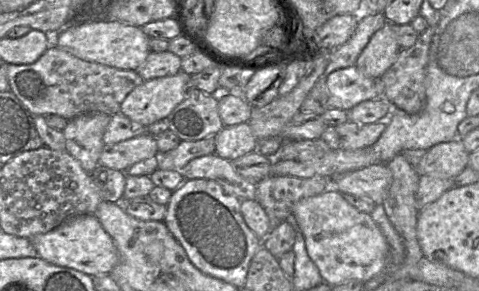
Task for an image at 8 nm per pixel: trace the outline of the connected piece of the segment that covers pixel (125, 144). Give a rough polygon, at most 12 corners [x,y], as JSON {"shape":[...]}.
{"shape":[[149,133],[104,145],[99,164],[126,172],[159,155]]}

